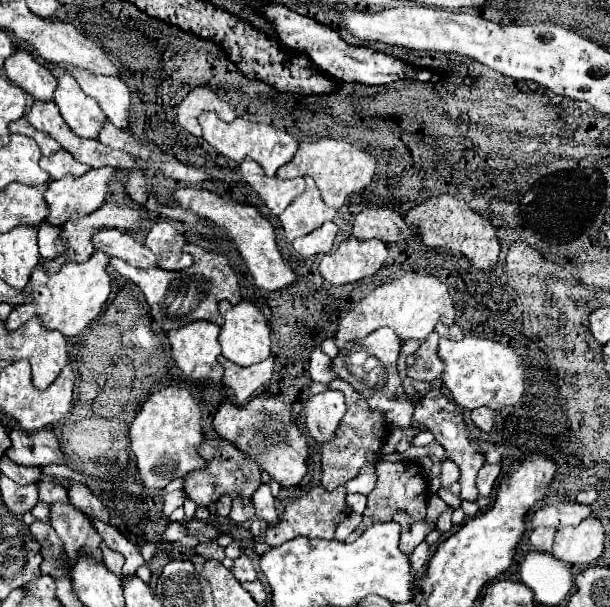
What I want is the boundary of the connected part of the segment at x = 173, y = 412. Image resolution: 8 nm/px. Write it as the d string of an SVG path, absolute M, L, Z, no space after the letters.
M168 386L152 394L130 424L130 450L136 456L140 480L148 488L162 490L170 480L204 468L198 446L204 442L200 426L200 406L186 388Z

